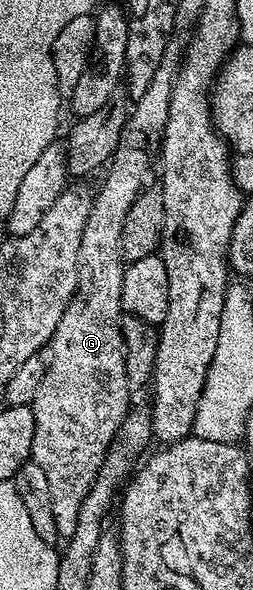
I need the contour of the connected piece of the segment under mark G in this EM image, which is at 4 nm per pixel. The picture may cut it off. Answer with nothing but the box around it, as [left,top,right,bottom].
[30,39,186,538]

